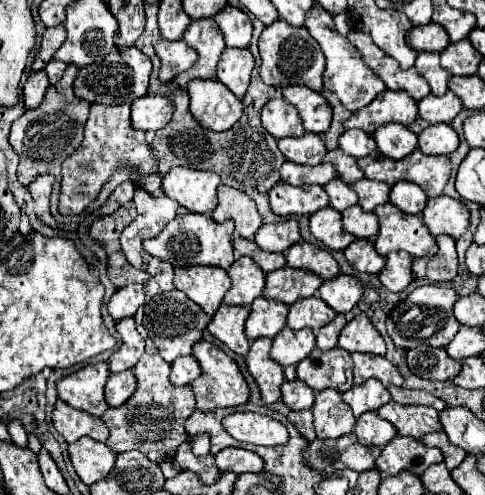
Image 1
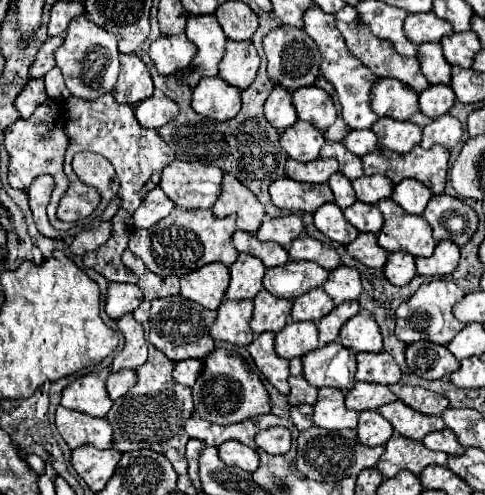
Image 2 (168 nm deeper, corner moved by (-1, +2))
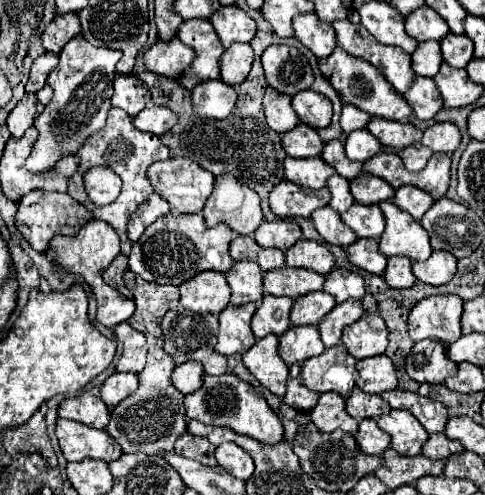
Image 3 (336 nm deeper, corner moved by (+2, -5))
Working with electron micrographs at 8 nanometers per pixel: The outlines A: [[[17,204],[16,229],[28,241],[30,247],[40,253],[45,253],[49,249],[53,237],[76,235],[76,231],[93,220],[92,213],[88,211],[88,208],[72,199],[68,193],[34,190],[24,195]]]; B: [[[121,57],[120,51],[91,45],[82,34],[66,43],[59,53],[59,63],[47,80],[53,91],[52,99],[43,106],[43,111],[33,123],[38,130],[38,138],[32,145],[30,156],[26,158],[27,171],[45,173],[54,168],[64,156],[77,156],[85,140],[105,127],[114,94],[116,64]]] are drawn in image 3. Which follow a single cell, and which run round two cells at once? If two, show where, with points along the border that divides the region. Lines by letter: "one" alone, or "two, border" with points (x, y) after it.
A: one
B: one

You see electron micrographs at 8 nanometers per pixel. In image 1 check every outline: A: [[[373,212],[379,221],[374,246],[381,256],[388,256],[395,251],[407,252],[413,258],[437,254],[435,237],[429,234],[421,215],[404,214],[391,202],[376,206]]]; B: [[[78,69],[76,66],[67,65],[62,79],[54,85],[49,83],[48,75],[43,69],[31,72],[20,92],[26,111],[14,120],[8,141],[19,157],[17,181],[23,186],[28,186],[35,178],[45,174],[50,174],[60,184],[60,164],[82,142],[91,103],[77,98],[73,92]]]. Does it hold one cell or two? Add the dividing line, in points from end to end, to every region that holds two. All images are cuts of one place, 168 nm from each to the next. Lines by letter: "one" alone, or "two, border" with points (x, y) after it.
A: one
B: two, border (51, 85), (46, 90), (42, 101), (34, 109), (26, 110)

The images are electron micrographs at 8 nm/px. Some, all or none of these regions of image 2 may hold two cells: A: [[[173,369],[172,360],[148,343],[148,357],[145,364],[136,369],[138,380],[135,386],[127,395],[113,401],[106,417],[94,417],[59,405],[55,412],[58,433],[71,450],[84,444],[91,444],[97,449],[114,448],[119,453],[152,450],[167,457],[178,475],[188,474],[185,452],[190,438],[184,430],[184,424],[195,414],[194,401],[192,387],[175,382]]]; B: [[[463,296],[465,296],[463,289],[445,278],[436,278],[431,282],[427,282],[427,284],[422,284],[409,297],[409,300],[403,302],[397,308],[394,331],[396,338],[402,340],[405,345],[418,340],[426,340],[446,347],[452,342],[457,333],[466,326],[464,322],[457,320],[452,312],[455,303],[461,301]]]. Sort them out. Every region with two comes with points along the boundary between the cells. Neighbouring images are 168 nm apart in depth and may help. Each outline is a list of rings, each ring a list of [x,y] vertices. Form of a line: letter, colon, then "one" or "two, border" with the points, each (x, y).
A: two, border (106, 417), (105, 419), (112, 430), (112, 447)
B: one

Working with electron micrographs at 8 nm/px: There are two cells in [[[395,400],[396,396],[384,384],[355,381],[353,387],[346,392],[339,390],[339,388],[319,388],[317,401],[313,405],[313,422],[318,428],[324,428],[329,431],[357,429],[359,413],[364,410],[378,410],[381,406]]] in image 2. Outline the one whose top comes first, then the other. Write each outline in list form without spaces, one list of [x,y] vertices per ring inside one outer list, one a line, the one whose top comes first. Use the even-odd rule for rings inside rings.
[[[355,381],[349,391],[345,392],[345,407],[362,413],[364,410],[378,410],[381,406],[394,402],[396,396],[389,390],[387,385]]]
[[[319,388],[313,405],[314,425],[329,431],[357,429],[359,413],[346,408],[344,402],[345,392],[339,388]]]

